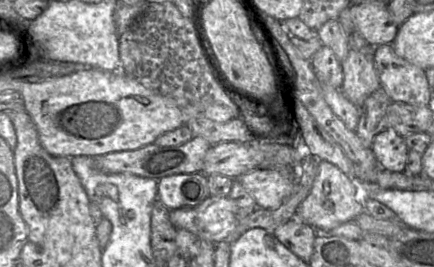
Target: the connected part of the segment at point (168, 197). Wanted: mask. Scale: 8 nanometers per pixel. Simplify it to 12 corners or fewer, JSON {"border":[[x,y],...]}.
{"border":[[204,173],[158,180],[158,200],[169,210],[209,197]]}

